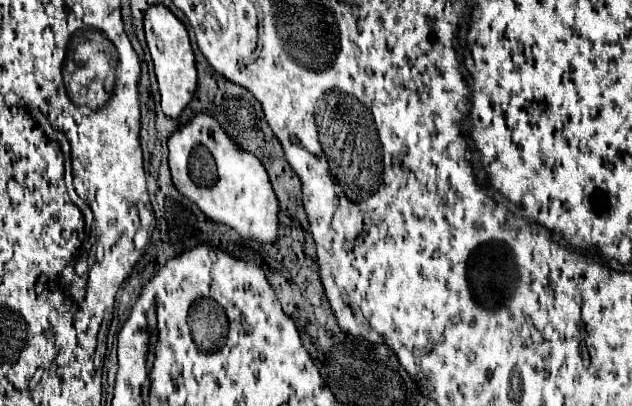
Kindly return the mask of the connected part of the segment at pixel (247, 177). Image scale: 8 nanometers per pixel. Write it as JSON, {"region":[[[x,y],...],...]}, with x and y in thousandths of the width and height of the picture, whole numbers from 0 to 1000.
{"region":[[[310,283],[297,308],[266,342],[266,397],[278,466],[307,495],[316,520],[364,564],[383,589],[402,589],[418,603],[440,599],[443,500],[424,441],[418,406],[392,372],[383,372],[332,283]]]}

